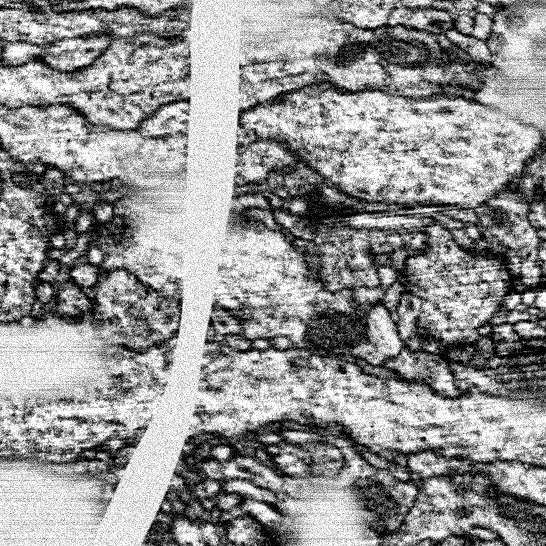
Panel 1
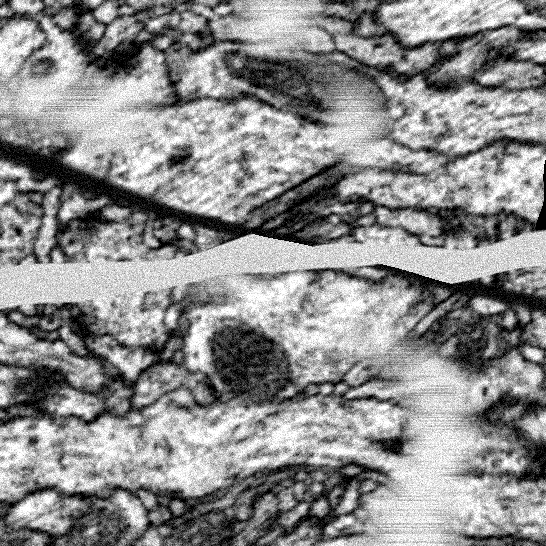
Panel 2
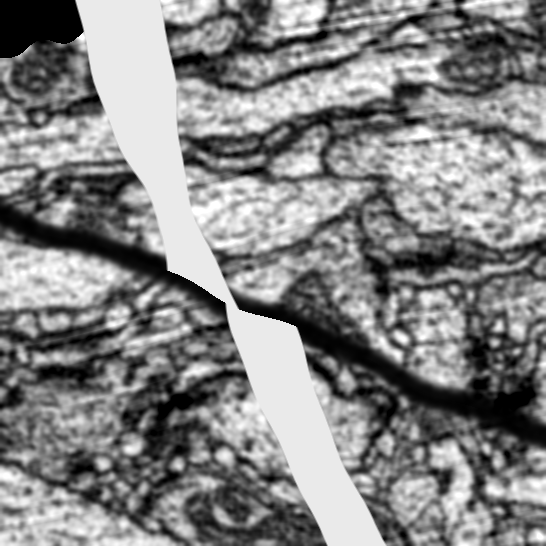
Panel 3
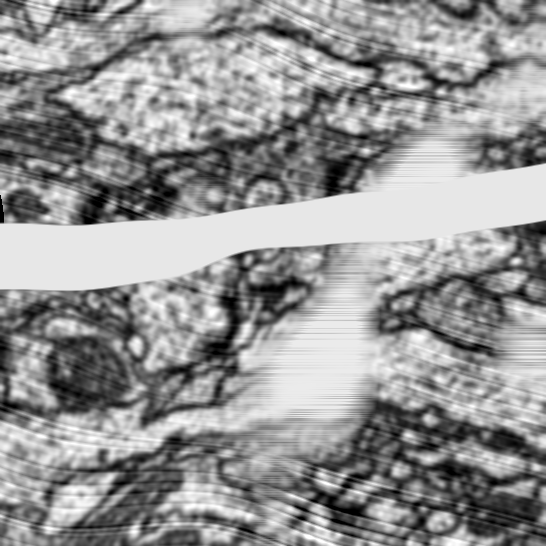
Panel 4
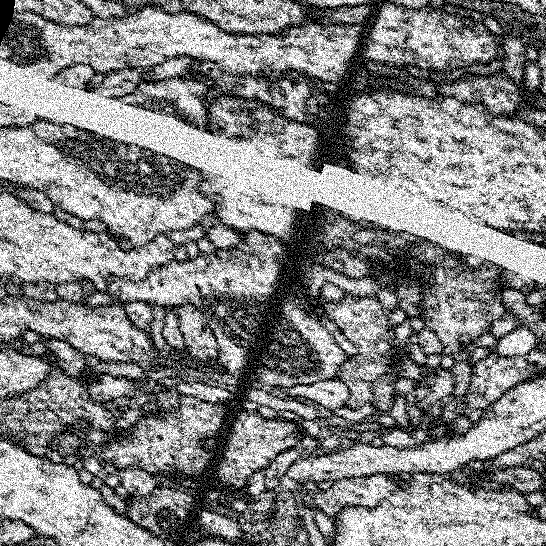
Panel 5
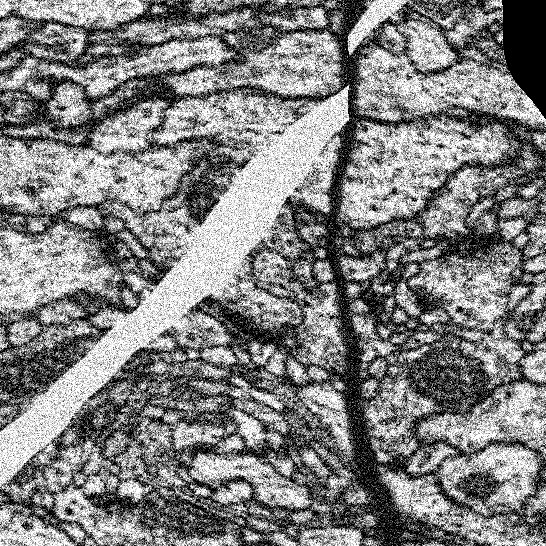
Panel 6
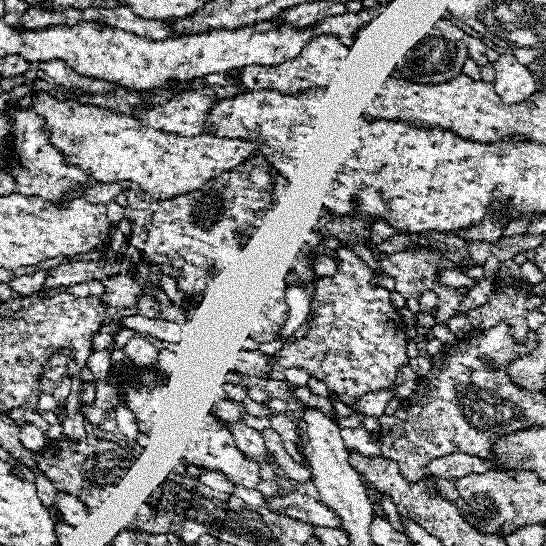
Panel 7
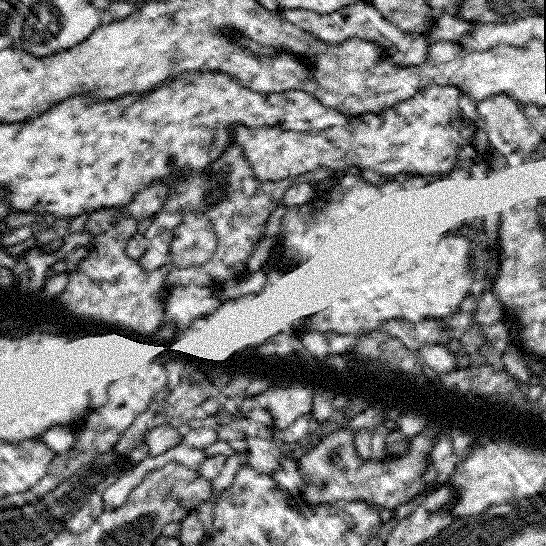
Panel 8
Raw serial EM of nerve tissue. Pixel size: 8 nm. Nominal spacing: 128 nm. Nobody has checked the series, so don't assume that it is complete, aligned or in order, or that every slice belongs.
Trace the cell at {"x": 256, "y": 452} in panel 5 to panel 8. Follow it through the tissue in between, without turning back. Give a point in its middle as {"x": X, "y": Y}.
{"x": 284, "y": 404}

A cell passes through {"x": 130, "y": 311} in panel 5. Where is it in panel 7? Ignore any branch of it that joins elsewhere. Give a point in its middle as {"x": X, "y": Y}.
{"x": 28, "y": 285}

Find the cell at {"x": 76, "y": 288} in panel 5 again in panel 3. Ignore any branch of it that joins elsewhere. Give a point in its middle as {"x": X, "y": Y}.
{"x": 54, "y": 324}

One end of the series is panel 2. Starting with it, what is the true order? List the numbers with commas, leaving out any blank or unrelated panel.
2, 1, 4, 8, 6, 7, 3, 5

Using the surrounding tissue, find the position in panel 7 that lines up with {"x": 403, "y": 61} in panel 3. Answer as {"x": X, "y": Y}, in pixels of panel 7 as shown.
{"x": 324, "y": 26}

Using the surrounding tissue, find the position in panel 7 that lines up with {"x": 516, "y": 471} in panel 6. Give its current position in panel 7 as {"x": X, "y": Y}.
{"x": 514, "y": 501}

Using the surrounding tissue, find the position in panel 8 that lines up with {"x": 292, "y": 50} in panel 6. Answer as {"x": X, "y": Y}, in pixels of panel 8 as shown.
{"x": 138, "y": 38}

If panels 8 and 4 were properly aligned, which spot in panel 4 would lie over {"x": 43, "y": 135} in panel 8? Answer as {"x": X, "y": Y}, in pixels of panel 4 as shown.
{"x": 109, "y": 80}

